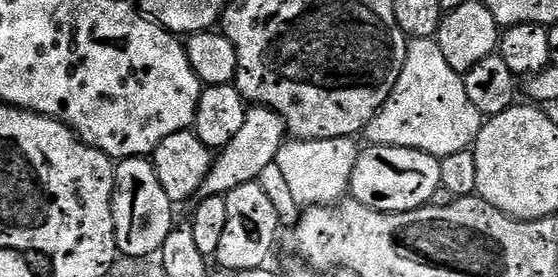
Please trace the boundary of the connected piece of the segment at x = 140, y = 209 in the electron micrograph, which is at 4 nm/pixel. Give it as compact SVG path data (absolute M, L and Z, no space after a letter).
M150 157L124 158L115 167L115 191L113 192L113 228L119 254L123 258L134 258L136 260L150 259L150 254L158 255L165 238L169 236L172 227L176 225L176 207L169 200L165 188L161 188L161 180L155 171L155 163Z

